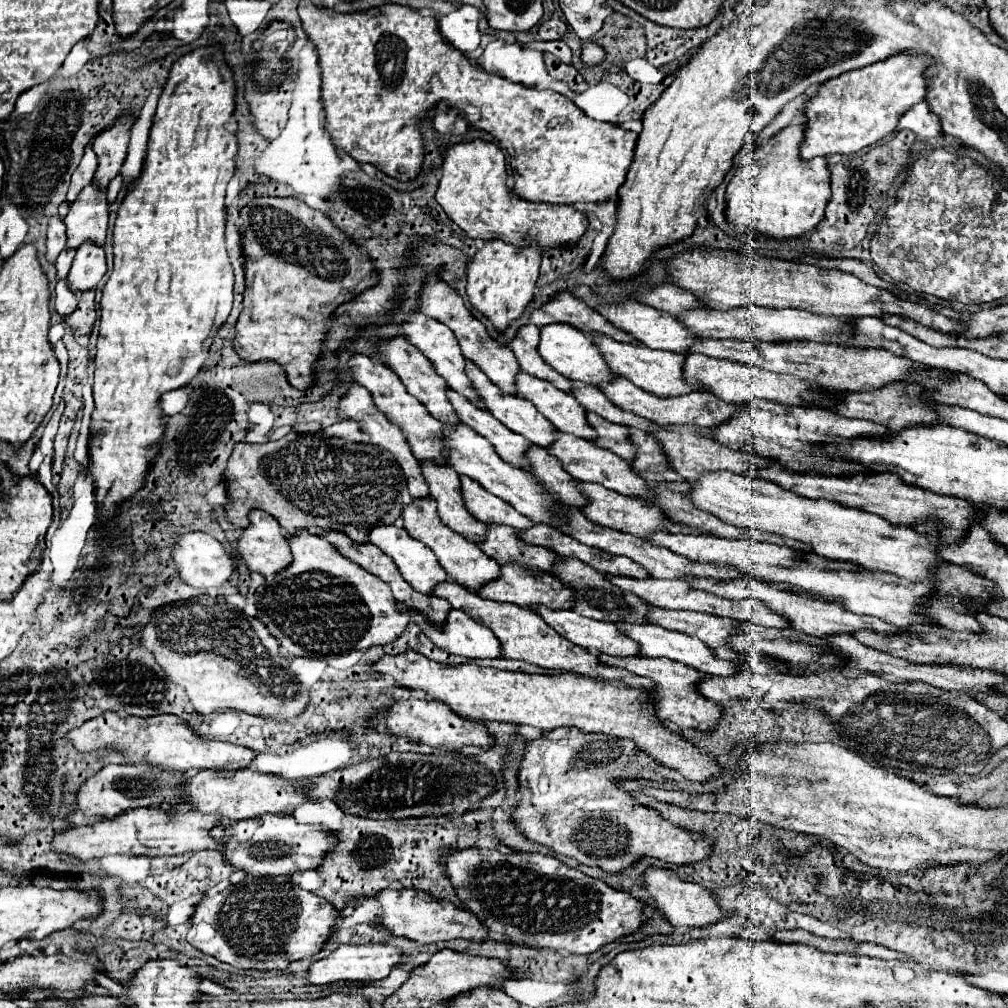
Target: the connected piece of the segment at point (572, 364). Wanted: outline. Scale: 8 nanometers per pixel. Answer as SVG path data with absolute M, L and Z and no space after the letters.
M552 323L540 329L540 345L538 345L540 357L554 367L558 373L566 375L568 379L576 379L588 385L602 385L608 383L616 377L616 373L610 371L608 363L604 363L604 357L600 355L600 351L596 351L596 345L592 343L592 339L588 339L582 331L564 325L564 323Z

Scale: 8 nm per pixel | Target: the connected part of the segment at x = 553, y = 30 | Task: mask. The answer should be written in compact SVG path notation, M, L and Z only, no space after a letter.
M552 17L550 21L546 21L538 27L540 41L558 41L558 39L562 39L564 33L566 33L566 25L558 17Z

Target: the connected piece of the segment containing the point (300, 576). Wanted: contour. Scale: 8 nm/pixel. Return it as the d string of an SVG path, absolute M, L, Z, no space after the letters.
M300 531L298 535L288 537L288 541L292 545L294 561L288 569L266 579L266 585L256 591L256 605L262 611L260 621L268 627L268 631L288 651L290 657L328 659L346 655L350 651L362 651L372 645L386 645L402 635L402 631L410 623L410 615L396 611L394 595L382 579L340 555L332 543L318 535Z

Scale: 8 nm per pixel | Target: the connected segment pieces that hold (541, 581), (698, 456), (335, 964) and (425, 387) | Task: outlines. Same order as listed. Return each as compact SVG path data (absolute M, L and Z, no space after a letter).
M518 563L502 565L500 571L502 571L500 579L484 585L478 591L482 597L494 599L494 601L514 603L514 605L524 607L524 609L536 609L538 605L544 605L544 607L550 607L550 609L572 609L572 591L568 591L568 587L564 587L564 583L560 583L560 579L556 579L554 575L544 575L544 573L530 575Z
M660 427L660 431L654 431L652 437L656 437L662 443L664 453L668 455L672 467L686 481L696 479L696 475L700 475L700 471L732 471L732 473L744 473L748 477L756 477L760 469L766 469L772 463L770 459L758 457L756 453L746 455L746 451L734 451L734 449L718 443L716 439L696 431L694 427L672 427L672 429Z
M366 943L366 945L342 945L326 959L312 963L308 971L308 979L314 985L328 985L334 981L360 981L360 983L374 983L386 979L390 971L404 963L402 951L396 945L382 945L382 943Z
M396 337L392 341L380 341L380 355L384 361L388 361L388 367L392 367L392 371L402 379L404 387L420 401L426 405L426 409L430 411L432 417L436 417L442 423L460 423L446 391L448 385L444 383L444 379L436 373L436 369L432 367L430 359L424 357L414 345L410 345L404 337Z

